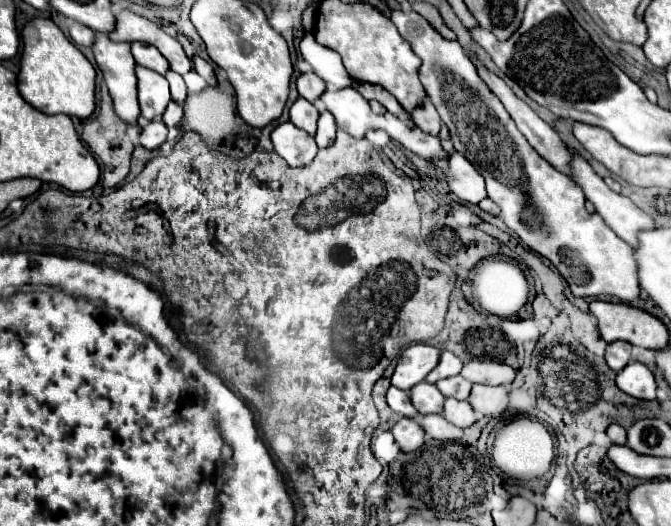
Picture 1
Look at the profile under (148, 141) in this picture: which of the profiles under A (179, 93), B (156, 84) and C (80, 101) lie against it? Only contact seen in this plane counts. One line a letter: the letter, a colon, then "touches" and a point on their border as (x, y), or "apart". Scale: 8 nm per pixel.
A: apart
B: touches (153, 119)
C: apart

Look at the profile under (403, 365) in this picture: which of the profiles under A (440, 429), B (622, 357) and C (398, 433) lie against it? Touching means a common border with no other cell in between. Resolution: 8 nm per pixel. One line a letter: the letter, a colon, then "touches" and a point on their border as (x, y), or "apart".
A: apart
B: apart
C: apart

